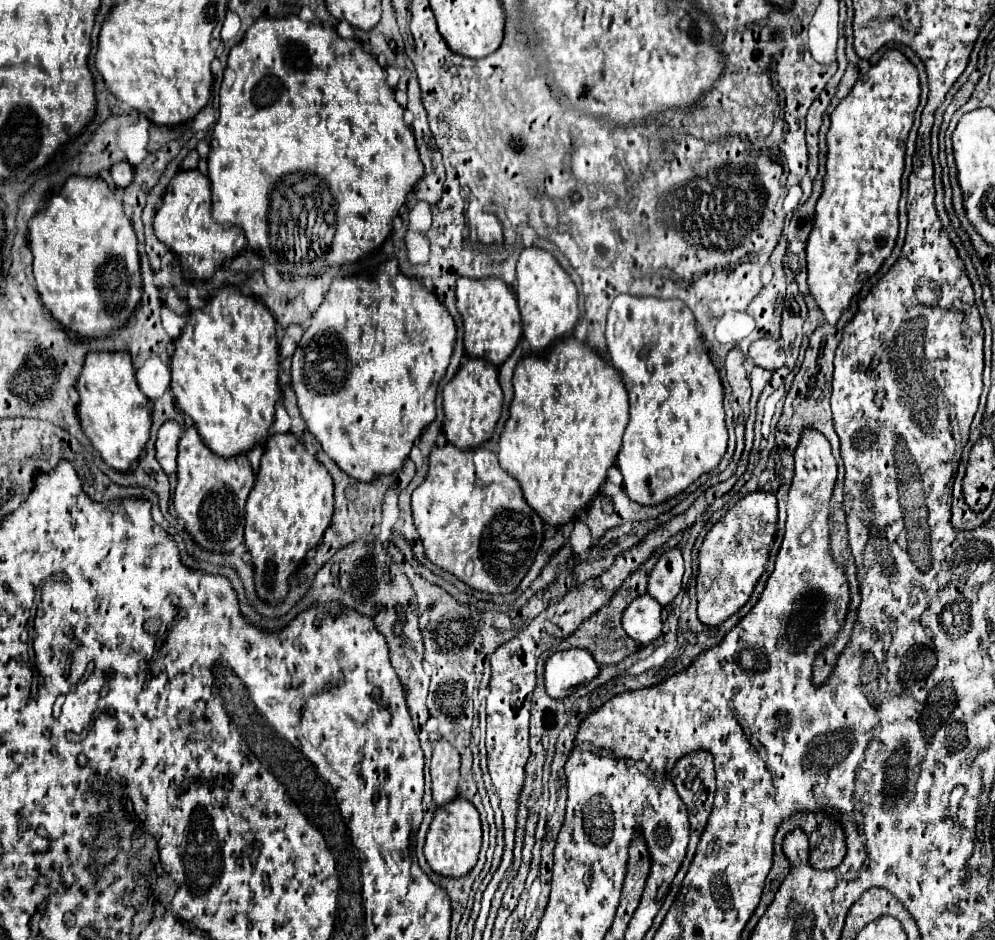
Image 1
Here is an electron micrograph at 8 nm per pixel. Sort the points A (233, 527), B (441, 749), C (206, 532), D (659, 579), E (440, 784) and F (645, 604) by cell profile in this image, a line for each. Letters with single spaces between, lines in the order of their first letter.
A C
B E
D
F

